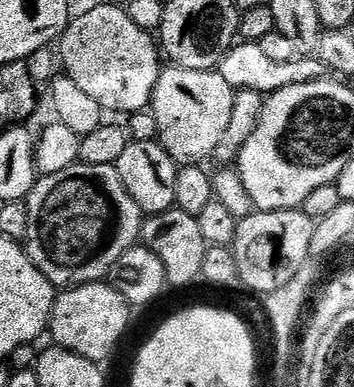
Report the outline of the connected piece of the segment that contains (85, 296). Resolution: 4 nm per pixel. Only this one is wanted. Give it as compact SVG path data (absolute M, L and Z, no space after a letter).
M107 281L91 282L85 286L64 288L57 293L52 309L50 338L63 350L86 356L86 360L103 363L128 330L133 311L126 299Z

